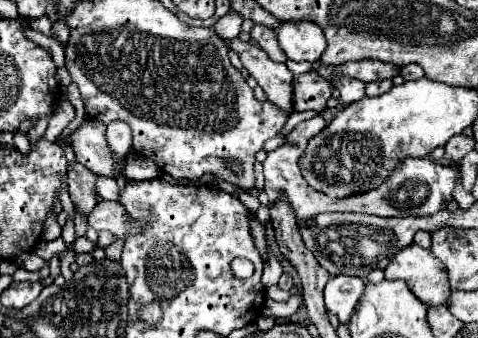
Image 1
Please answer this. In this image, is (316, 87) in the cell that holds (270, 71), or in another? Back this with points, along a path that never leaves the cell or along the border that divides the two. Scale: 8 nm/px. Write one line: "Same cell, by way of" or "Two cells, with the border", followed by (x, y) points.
Two cells, with the border (294, 76), (293, 85), (291, 89), (291, 105), (294, 107), (294, 111)

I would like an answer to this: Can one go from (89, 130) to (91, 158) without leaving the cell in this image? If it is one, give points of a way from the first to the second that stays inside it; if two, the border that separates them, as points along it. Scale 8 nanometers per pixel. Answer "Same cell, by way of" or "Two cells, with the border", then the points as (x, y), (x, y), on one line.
Same cell, by way of (83, 148)

